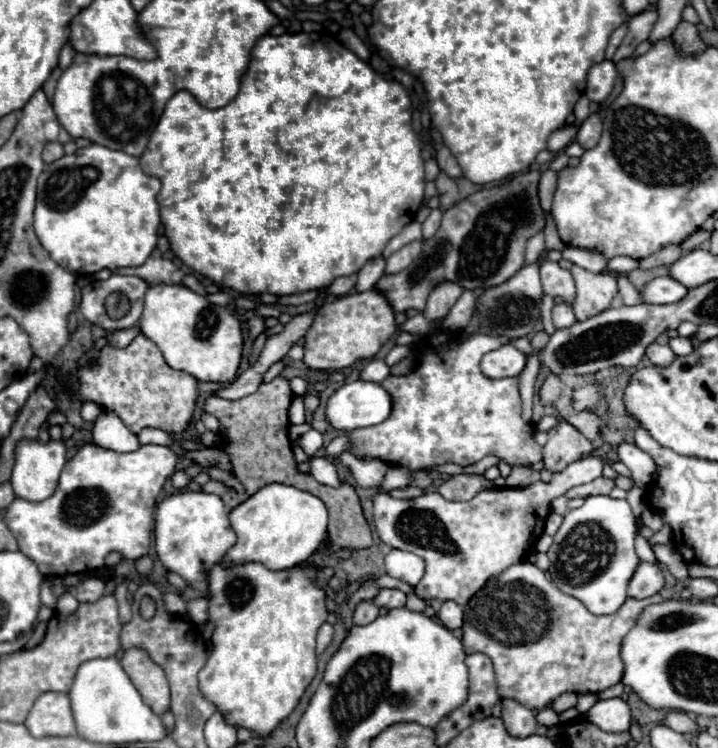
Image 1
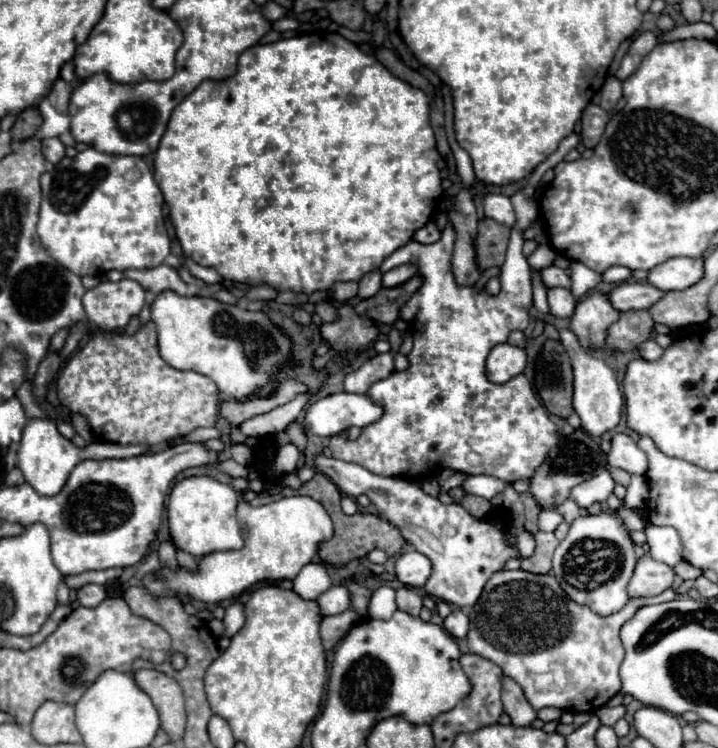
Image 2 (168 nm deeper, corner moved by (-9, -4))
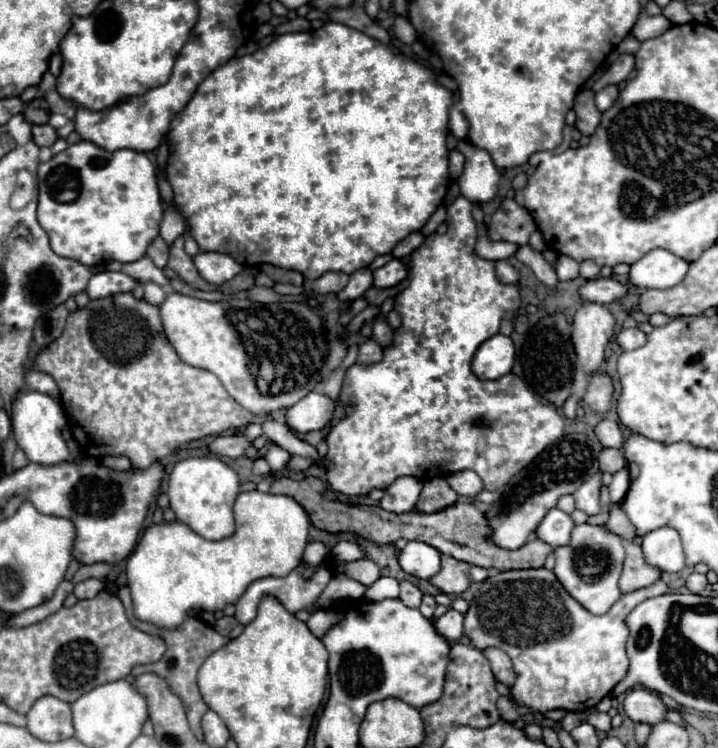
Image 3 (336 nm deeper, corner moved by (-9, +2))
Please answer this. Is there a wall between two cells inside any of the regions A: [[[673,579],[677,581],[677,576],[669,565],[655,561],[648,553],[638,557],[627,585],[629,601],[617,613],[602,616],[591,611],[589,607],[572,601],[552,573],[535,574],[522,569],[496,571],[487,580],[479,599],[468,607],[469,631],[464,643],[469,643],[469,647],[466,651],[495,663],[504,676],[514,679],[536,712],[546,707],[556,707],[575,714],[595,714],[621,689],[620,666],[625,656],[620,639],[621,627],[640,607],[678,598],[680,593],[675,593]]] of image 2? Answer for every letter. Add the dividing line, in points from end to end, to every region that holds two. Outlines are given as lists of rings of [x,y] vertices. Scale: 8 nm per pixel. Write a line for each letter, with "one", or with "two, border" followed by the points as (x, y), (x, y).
A: two, border (673, 587), (666, 588), (653, 596), (629, 598)

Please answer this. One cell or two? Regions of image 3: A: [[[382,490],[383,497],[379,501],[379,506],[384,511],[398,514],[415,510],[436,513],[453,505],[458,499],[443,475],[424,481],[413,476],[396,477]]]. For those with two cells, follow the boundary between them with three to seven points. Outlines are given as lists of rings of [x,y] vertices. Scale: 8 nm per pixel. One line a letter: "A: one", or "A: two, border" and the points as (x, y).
A: two, border (423, 481), (419, 495), (416, 509)

